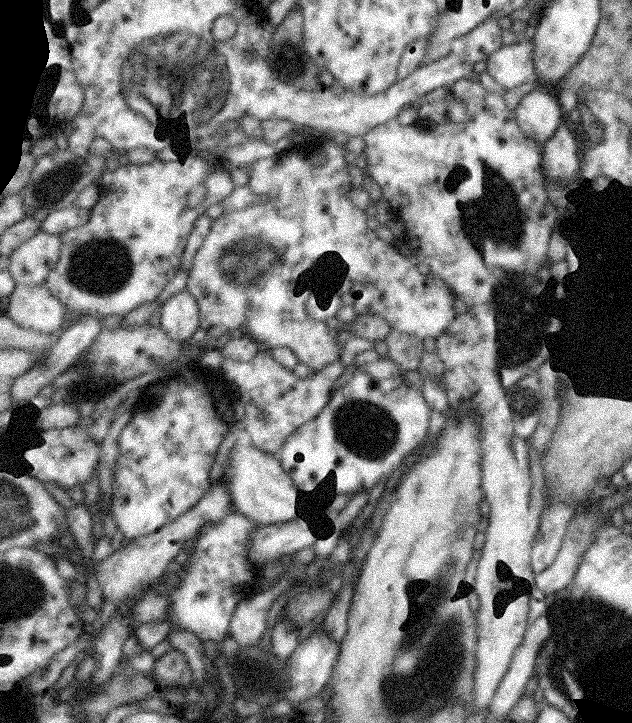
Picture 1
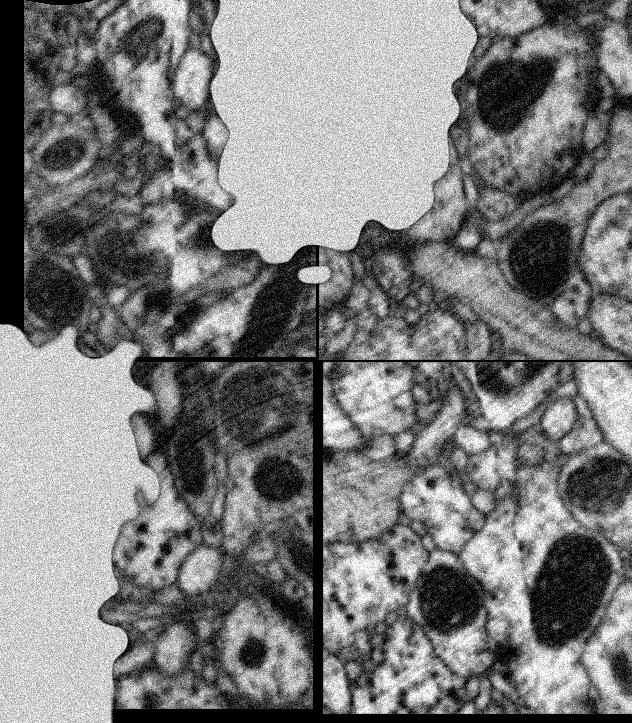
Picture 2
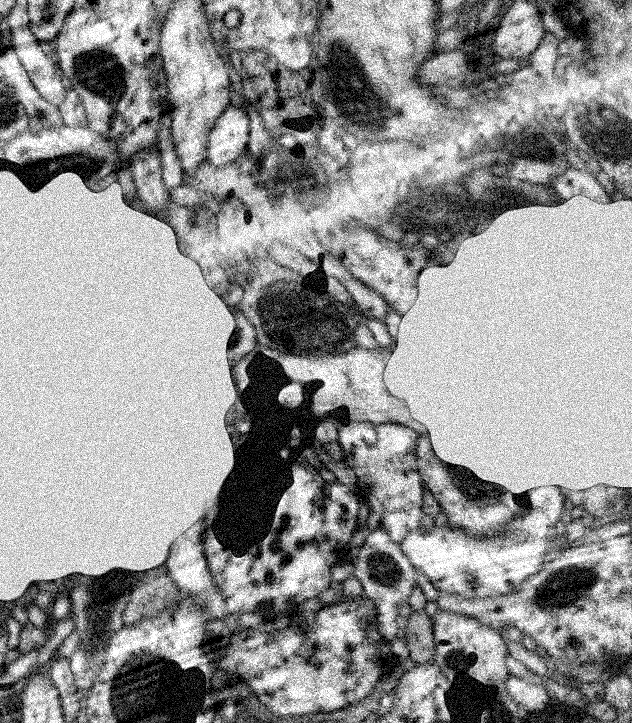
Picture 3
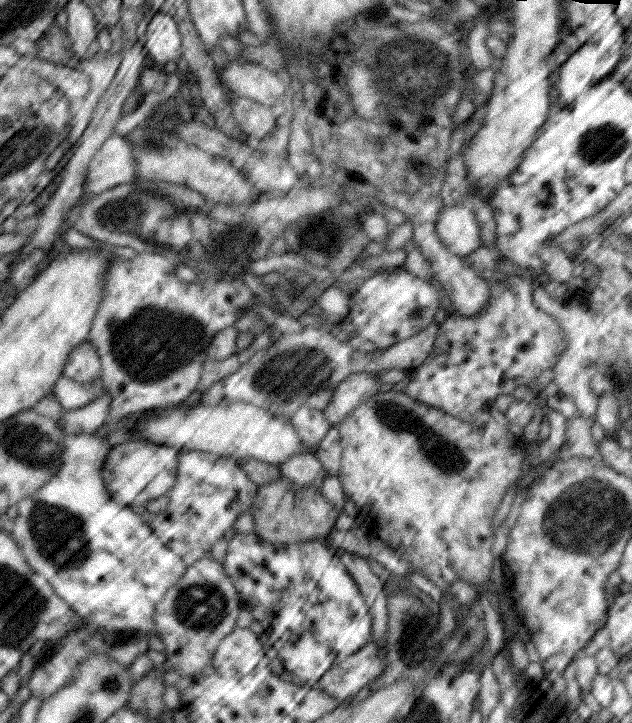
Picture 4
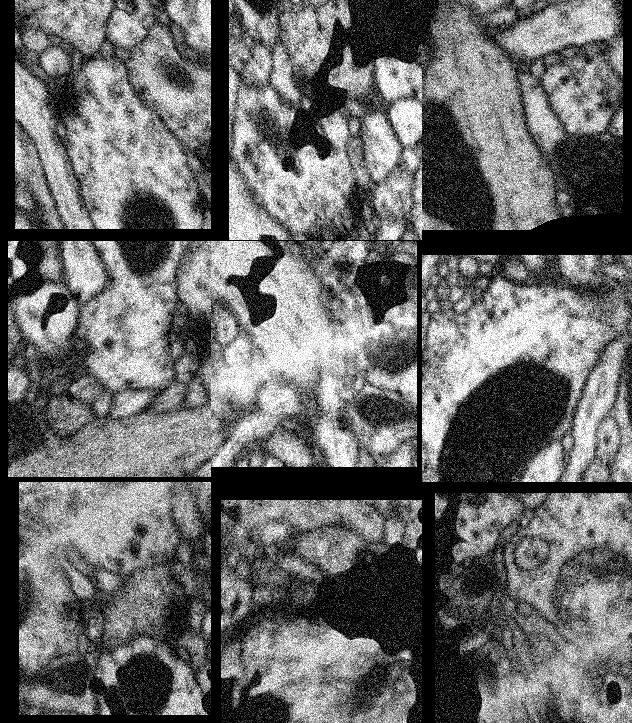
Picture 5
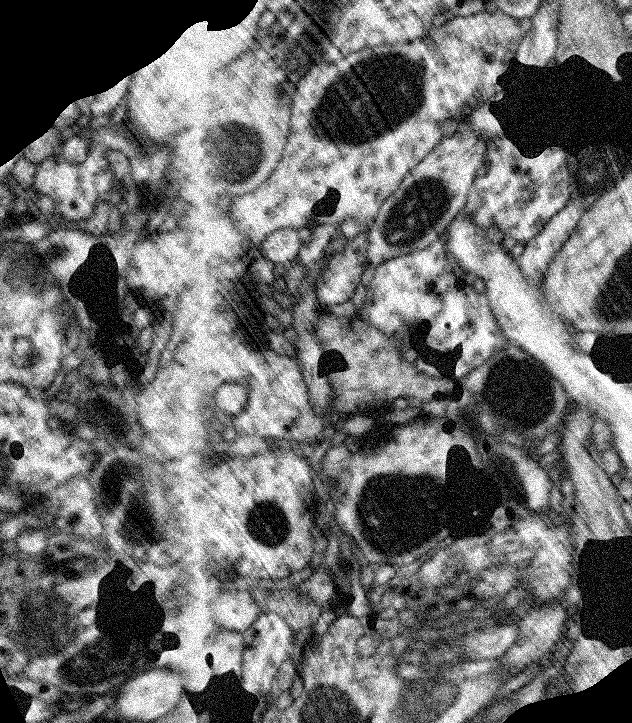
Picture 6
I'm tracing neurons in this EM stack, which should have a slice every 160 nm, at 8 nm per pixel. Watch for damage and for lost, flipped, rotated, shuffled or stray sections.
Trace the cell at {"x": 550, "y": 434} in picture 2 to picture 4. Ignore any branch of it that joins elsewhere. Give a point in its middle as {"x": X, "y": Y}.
{"x": 84, "y": 364}

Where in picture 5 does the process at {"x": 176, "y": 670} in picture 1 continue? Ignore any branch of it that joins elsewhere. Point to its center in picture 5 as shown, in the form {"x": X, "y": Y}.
{"x": 66, "y": 417}

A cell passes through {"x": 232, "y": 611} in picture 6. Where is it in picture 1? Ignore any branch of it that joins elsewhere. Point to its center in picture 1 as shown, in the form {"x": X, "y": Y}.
{"x": 539, "y": 112}

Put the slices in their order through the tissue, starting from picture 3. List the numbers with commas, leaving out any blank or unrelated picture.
3, 4, 2, 6, 5, 1

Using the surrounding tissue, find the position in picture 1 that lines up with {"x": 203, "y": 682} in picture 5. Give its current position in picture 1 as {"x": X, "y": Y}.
{"x": 297, "y": 416}

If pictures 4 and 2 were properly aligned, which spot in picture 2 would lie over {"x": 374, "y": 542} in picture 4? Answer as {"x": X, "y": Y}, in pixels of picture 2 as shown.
{"x": 569, "y": 175}

